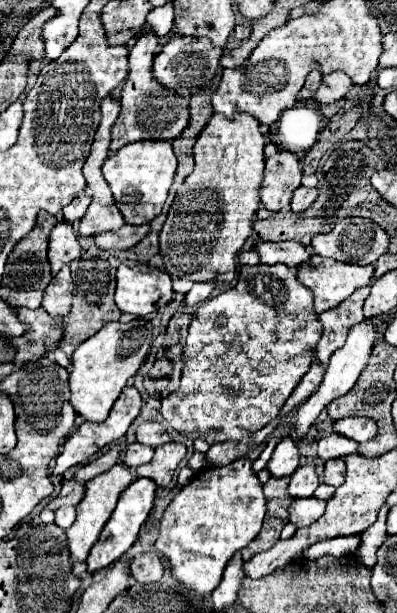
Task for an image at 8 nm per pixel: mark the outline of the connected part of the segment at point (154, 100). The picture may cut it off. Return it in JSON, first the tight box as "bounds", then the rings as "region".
{"bounds":[111,30,189,150],"region":[[[145,30],[131,48],[129,54],[129,78],[121,90],[121,114],[113,126],[111,150],[119,150],[125,144],[137,140],[175,140],[189,124],[189,102],[187,98],[177,96],[177,92],[169,92],[163,84],[153,80],[153,50],[157,50],[159,38],[153,30]]]}

